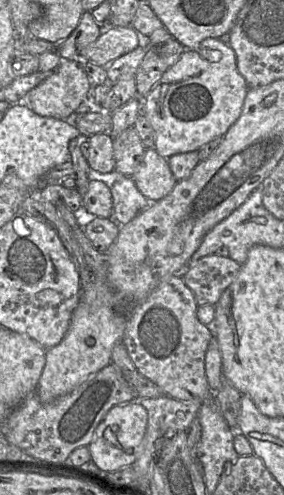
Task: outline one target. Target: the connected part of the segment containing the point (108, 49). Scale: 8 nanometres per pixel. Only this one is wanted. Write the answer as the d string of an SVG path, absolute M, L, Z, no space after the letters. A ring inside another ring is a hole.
M107 26L100 37L80 51L80 56L106 68L119 57L141 45L141 38L132 27Z

